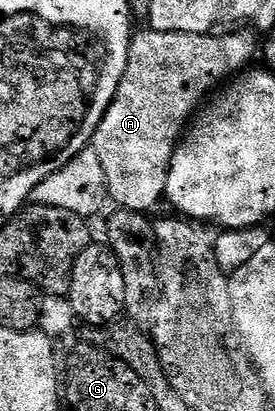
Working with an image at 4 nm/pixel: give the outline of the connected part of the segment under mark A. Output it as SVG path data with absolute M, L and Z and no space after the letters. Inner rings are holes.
M143 29L139 35L137 32L131 38L128 65L124 69L120 89L116 89L116 97L112 105L108 105L92 140L92 150L96 157L100 157L100 165L104 169L109 198L115 199L119 208L150 213L158 202L163 202L170 162L188 124L207 102L206 94L209 91L217 92L223 84L233 80L253 64L250 63L254 59L253 37L255 38L246 29L230 29L225 33L209 35L160 33Z

